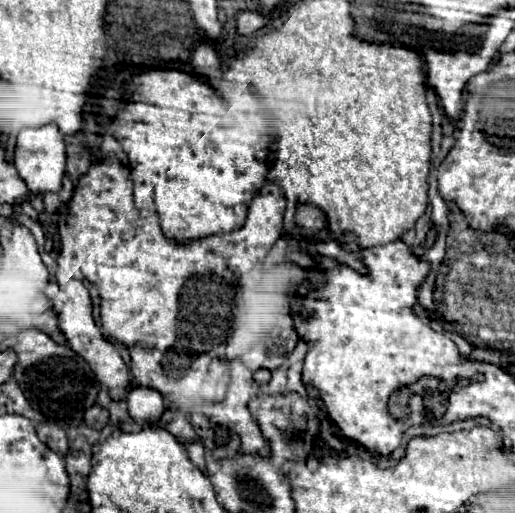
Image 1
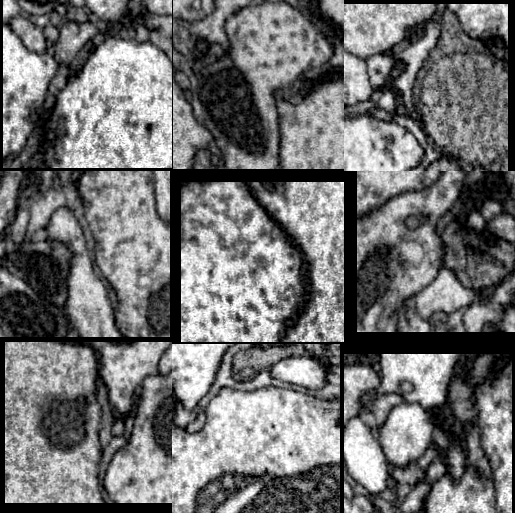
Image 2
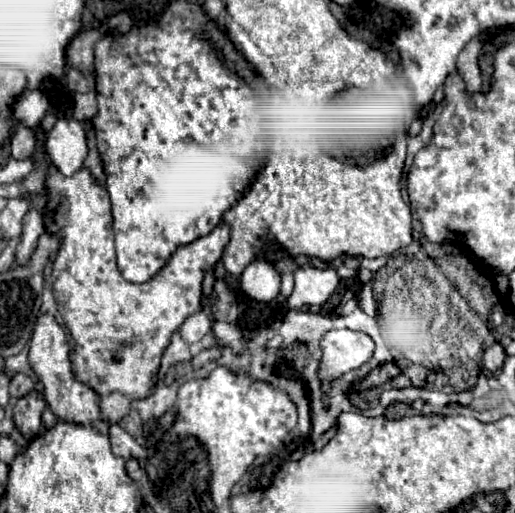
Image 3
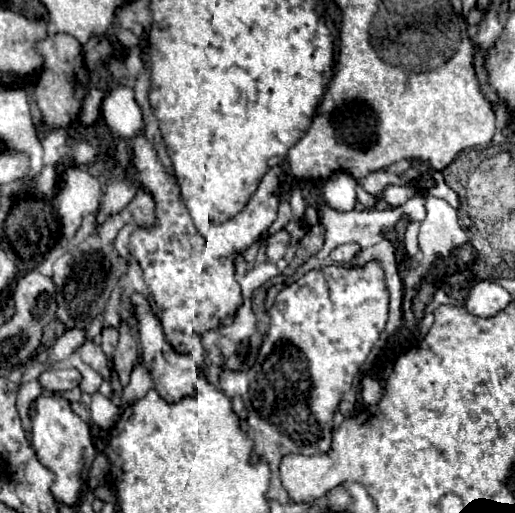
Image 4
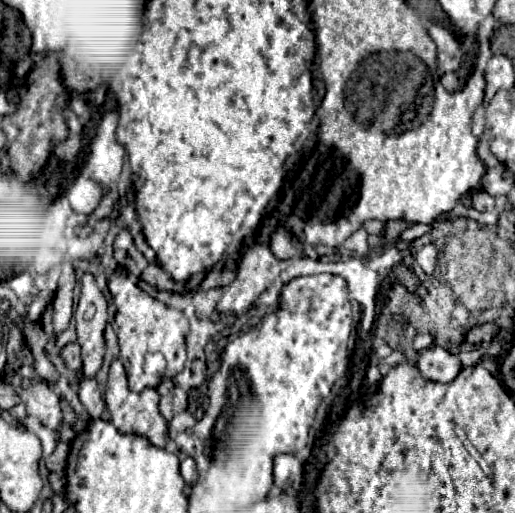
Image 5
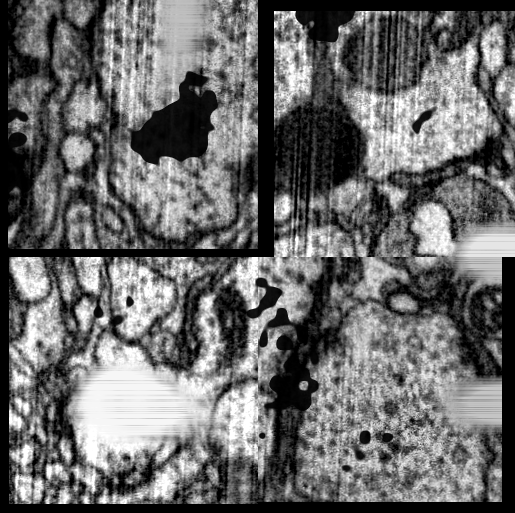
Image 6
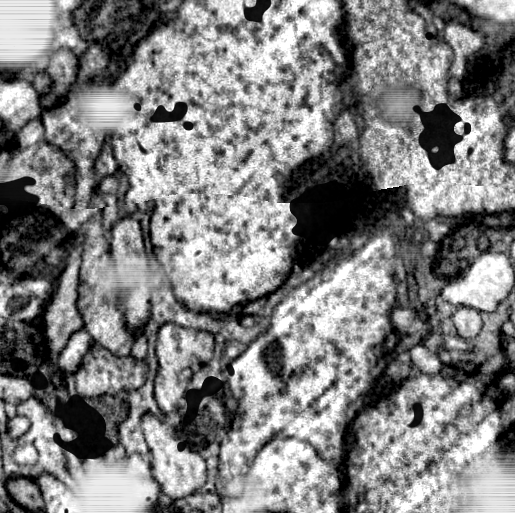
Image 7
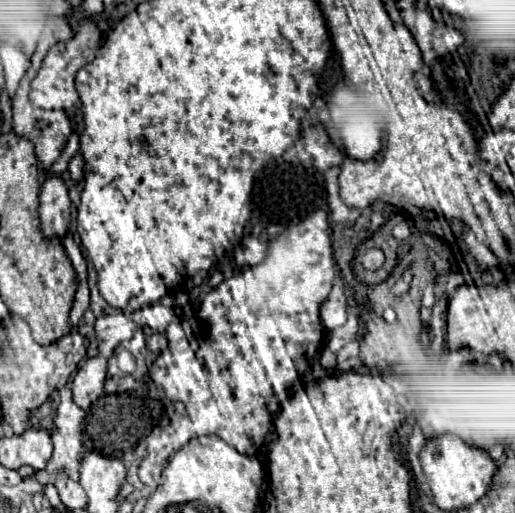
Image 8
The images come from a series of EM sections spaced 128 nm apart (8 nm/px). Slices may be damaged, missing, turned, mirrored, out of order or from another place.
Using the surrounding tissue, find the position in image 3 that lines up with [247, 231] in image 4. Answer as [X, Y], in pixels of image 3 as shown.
[165, 306]

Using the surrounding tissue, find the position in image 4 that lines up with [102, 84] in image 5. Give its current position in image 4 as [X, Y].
[124, 61]

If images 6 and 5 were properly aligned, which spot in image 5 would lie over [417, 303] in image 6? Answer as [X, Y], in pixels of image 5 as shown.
[449, 362]

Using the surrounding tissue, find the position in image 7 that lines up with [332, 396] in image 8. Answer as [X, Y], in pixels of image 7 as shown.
[408, 396]

